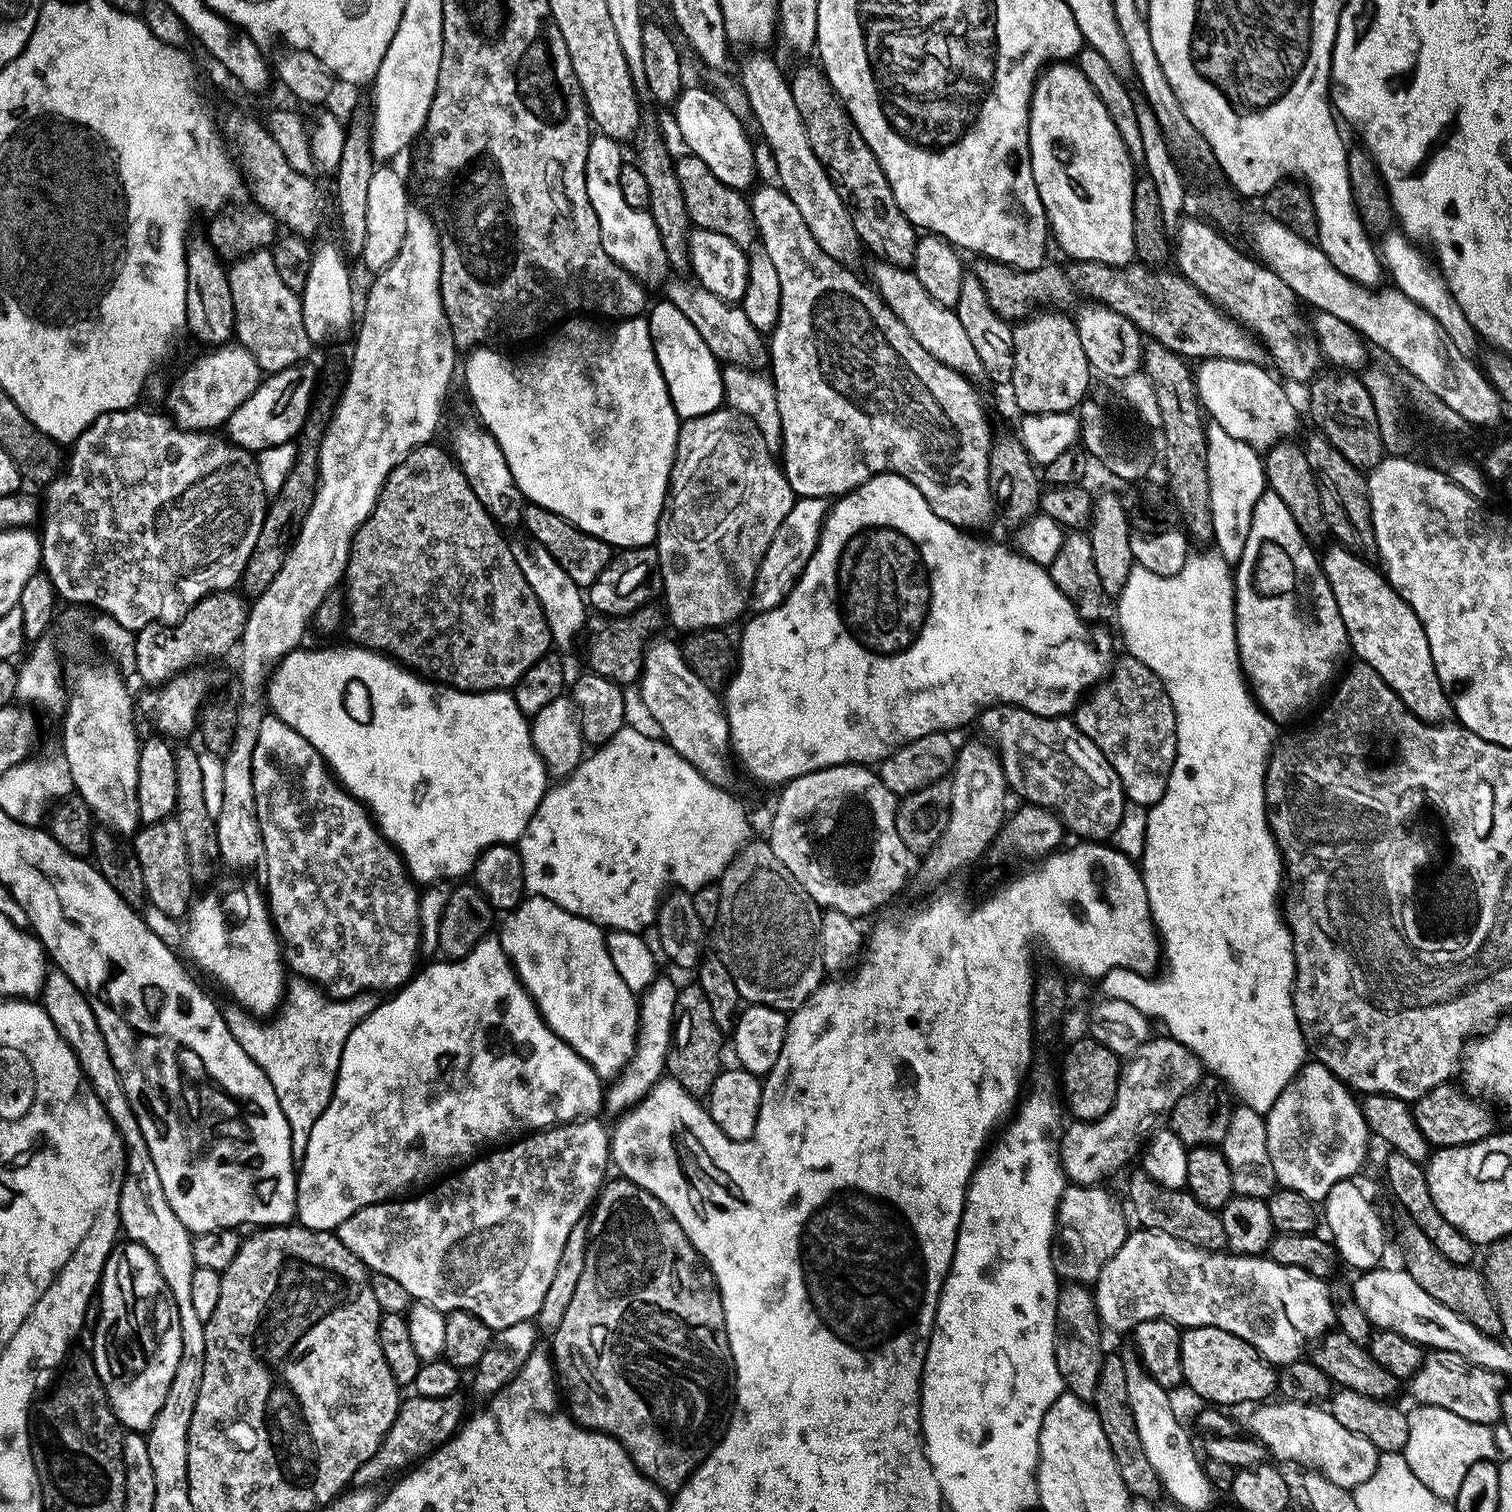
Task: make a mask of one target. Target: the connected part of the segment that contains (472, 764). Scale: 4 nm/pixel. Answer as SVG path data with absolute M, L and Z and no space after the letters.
M301 646L280 659L279 664L283 666L284 672L276 694L276 705L270 709L271 715L286 722L286 726L298 730L298 734L302 734L302 738L306 738L306 742L310 742L310 746L314 746L314 750L322 754L332 775L339 780L341 788L368 809L372 819L376 821L376 827L380 829L380 835L400 853L408 875L417 885L427 886L467 877L476 865L480 853L490 846L515 845L526 830L528 819L534 814L538 802L550 787L550 773L538 752L534 750L529 717L524 716L522 710L518 710L515 695L508 690L460 692L457 688L449 688L447 684L437 684L403 664L397 664L392 657L382 652L372 652L359 646L347 647L316 648L313 652L307 652L307 647Z

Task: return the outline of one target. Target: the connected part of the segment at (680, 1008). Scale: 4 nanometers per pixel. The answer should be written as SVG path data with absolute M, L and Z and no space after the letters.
M689 982L681 987L674 1002L674 1018L672 1019L672 1041L668 1047L668 1063L666 1072L671 1079L677 1080L697 1098L703 1097L712 1088L712 1083L722 1071L720 1065L720 1040L722 1034L714 1022L714 1013L710 1011L710 1002L706 1002L706 994L702 994L699 984Z

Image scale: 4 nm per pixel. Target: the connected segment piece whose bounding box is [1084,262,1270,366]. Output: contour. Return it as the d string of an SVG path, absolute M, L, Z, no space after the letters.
M1139 262L1123 266L1102 264L1092 271L1096 272L1084 276L1084 288L1096 299L1093 301L1134 322L1141 333L1166 346L1166 350L1174 350L1196 362L1233 360L1261 366L1269 363L1270 353L1255 332L1206 298L1206 294L1202 294L1202 290L1193 286L1179 271L1157 270Z

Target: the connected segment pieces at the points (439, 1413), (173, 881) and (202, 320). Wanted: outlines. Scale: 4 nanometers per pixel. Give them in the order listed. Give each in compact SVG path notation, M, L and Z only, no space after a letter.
M424 1394L419 1397L420 1401L417 1404L408 1398L401 1399L398 1414L390 1430L386 1430L386 1438L382 1438L376 1453L366 1462L362 1462L362 1466L358 1466L352 1484L356 1486L379 1485L378 1482L383 1476L388 1476L391 1472L398 1474L403 1470L411 1469L422 1457L455 1436L462 1423L462 1417L465 1415L464 1404L458 1397L459 1395L453 1394L437 1398L432 1394Z
M174 818L145 824L135 833L131 845L142 866L142 882L147 903L162 910L162 914L170 914L170 918L175 920L187 917L194 899L194 885L190 878L182 826L178 826Z
M193 235L185 243L186 258L186 314L184 323L187 331L192 331L204 346L219 346L233 339L234 302L230 298L230 282L225 261L216 253L207 235Z

